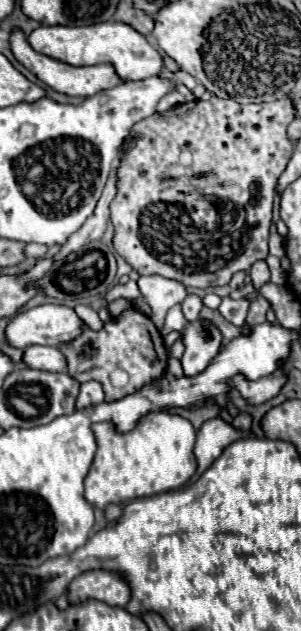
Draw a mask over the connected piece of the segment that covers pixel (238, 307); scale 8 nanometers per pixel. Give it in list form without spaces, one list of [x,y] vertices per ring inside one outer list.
[[[222,298],[222,304],[220,304],[218,310],[220,310],[220,314],[222,314],[228,322],[232,322],[232,324],[236,324],[236,326],[242,326],[244,320],[246,320],[246,312],[248,312],[250,304],[252,304],[250,298],[240,298],[240,300]]]

